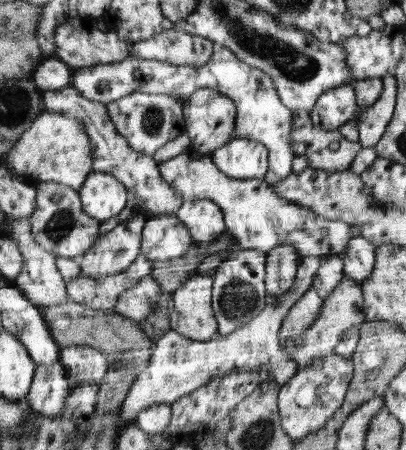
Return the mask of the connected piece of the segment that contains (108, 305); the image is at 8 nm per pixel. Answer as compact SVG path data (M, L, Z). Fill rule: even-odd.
M141 251L130 267L115 276L87 278L81 270L77 279L66 282L66 287L69 289L69 297L77 304L83 304L93 310L115 312L120 293L131 288L144 276L150 275L152 268L153 261Z

